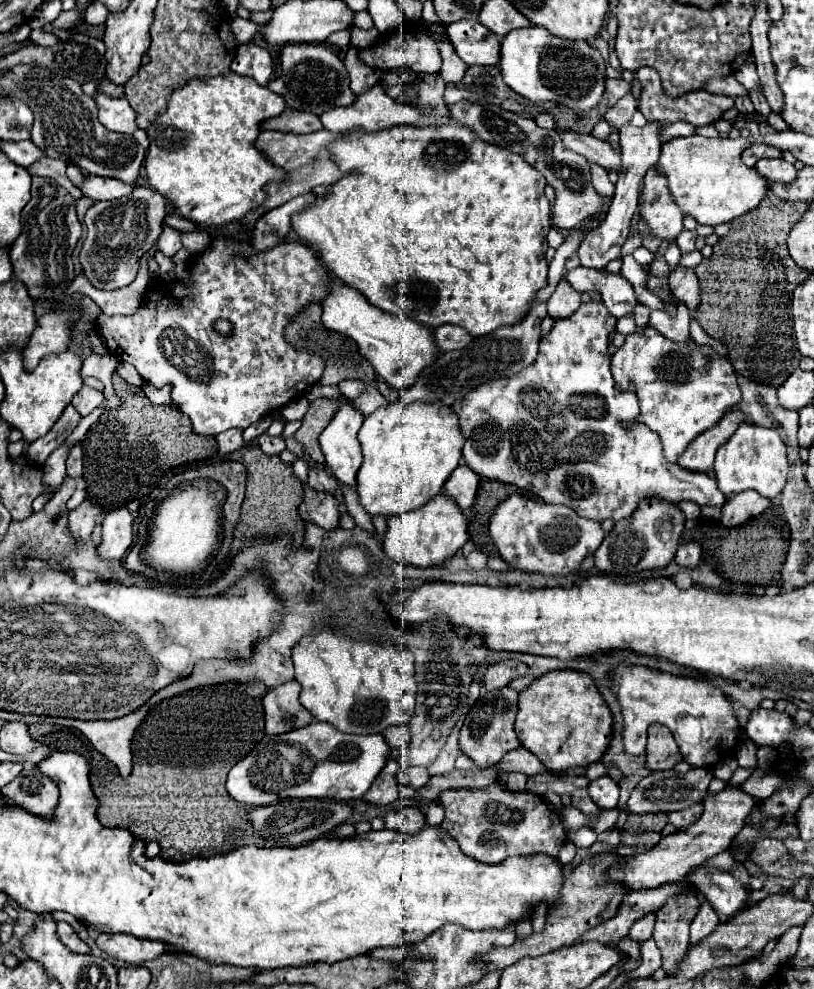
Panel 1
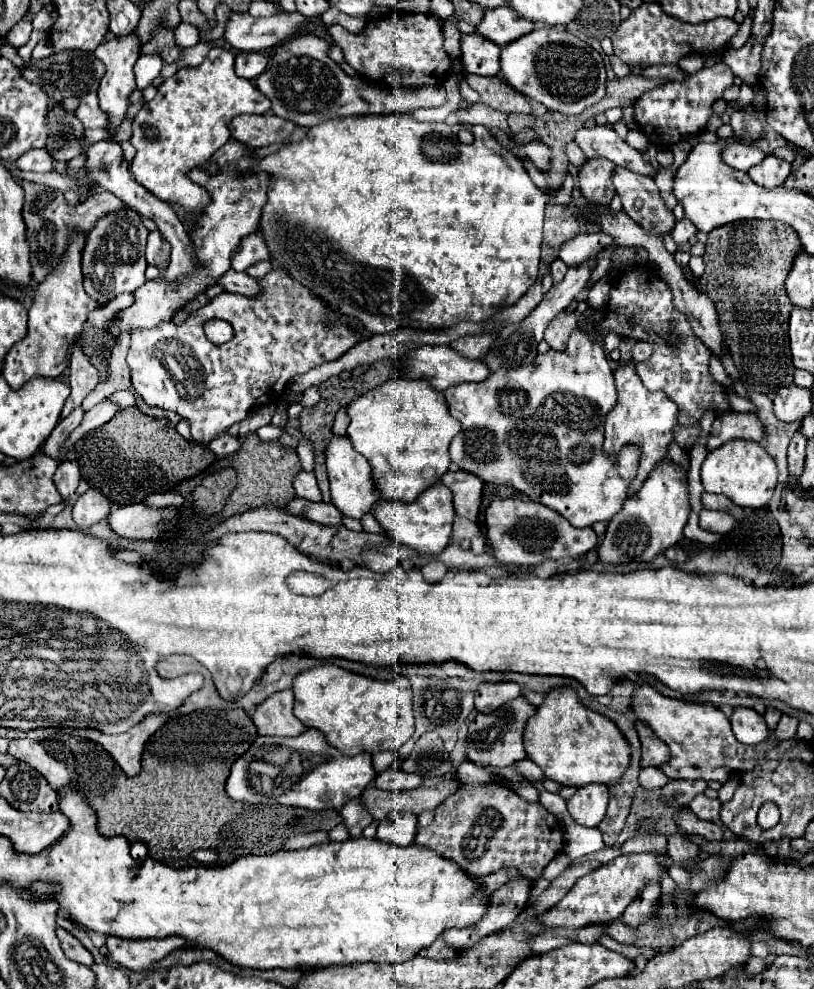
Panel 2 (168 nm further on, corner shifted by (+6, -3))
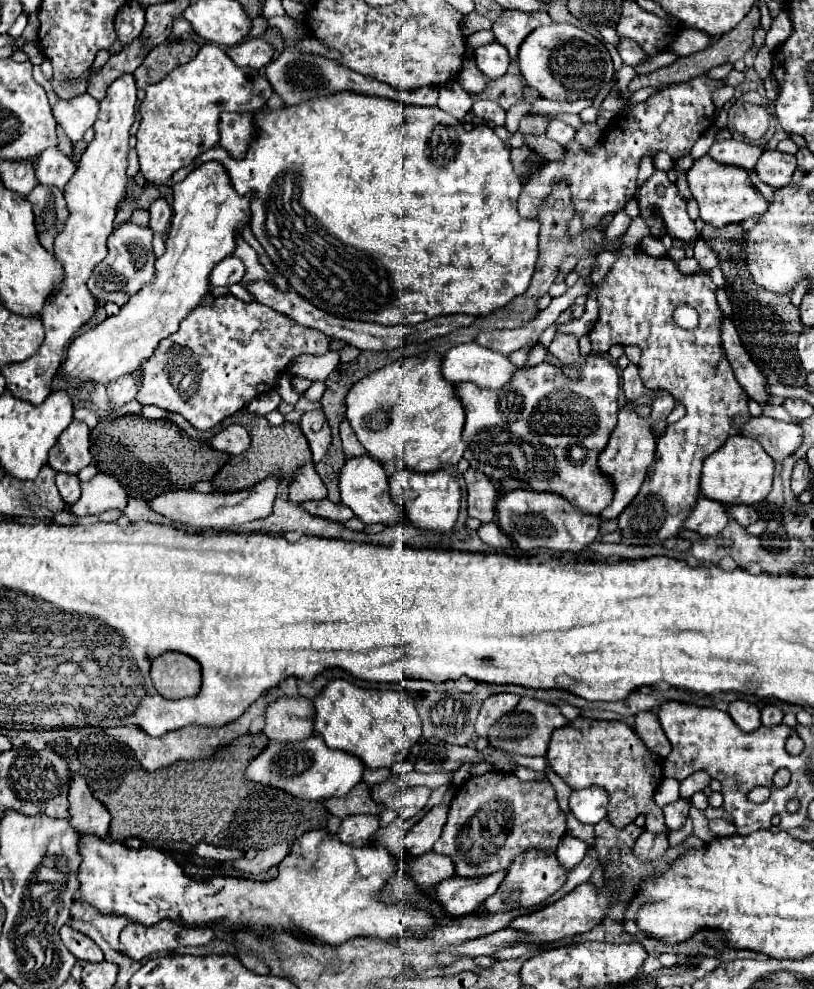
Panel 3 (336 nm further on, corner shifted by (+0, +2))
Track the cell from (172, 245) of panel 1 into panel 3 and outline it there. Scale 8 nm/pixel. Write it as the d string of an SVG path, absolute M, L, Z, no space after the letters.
M163 198L155 200L151 204L151 208L149 208L149 214L151 214L149 228L153 232L157 232L157 234L167 234L169 222L171 222L171 208L169 208L169 204Z

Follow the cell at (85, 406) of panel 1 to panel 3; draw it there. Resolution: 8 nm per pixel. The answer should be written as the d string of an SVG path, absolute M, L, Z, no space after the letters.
M73 420L49 450L49 466L57 472L77 474L91 464L89 428L81 420Z

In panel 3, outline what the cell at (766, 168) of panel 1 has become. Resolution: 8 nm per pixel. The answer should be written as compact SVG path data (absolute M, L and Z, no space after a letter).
M765 150L755 166L755 172L761 182L773 188L783 188L791 182L795 168L797 166L793 154L783 154L779 150Z

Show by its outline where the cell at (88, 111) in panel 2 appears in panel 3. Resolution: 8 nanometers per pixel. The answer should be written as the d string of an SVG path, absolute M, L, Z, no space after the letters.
M87 92L79 94L79 98L59 100L53 106L53 116L57 124L63 126L71 142L79 142L83 138L83 132L95 124L97 112L99 112L99 100L91 98Z

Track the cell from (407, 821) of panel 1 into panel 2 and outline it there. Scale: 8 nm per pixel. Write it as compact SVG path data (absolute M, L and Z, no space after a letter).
M393 815L379 821L377 839L395 843L399 847L409 847L413 843L417 831L417 817L415 815Z

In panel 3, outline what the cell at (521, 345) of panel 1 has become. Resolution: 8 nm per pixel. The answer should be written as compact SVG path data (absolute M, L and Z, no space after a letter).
M523 346L523 350L515 350L515 352L511 352L511 356L509 356L511 364L517 366L517 368L523 368L523 366L527 364L527 358L529 358L531 348L533 348L533 346Z

